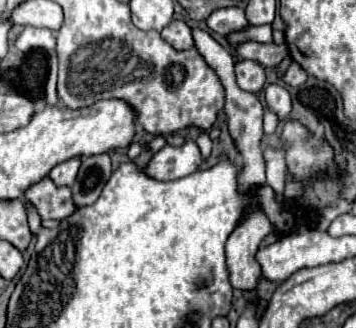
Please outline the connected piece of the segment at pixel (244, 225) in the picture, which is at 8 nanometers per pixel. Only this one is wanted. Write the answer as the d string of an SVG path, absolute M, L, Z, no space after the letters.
M251 208L247 218L229 236L225 252L227 266L231 272L231 284L237 290L253 292L261 278L261 266L255 260L261 240L271 232L271 222L261 214L261 210Z

